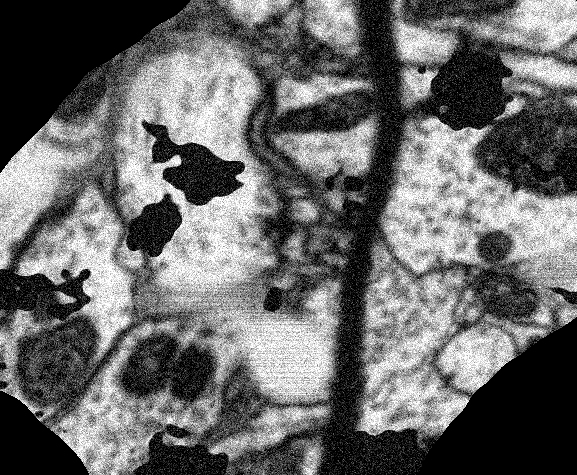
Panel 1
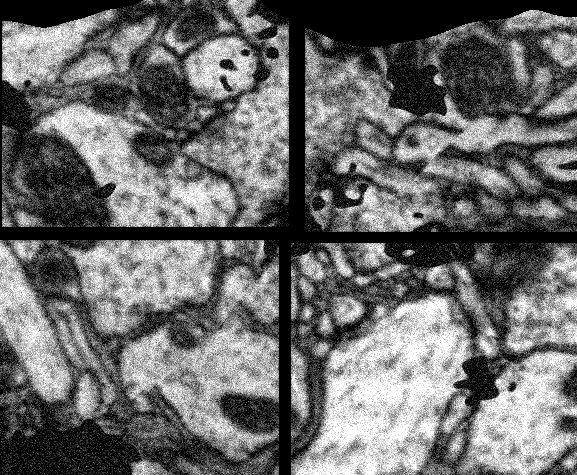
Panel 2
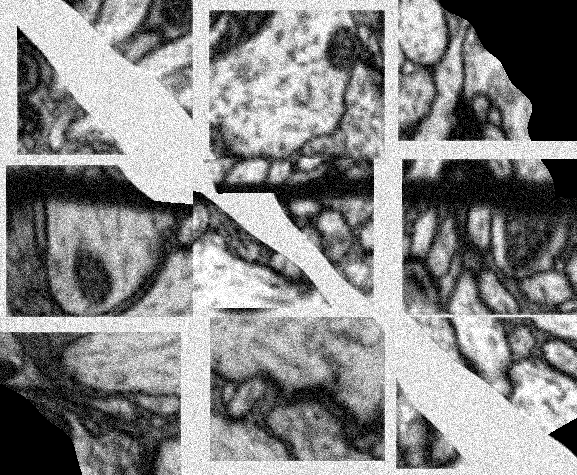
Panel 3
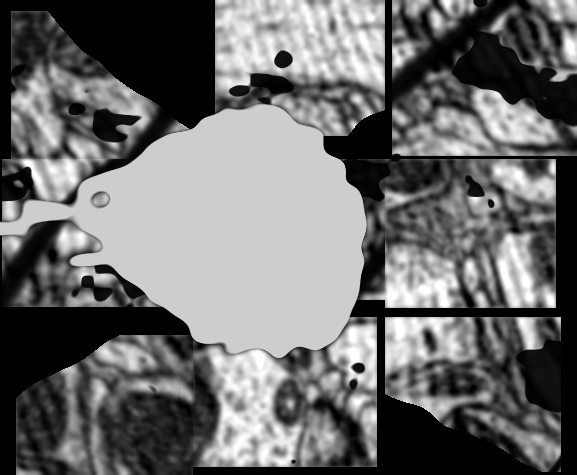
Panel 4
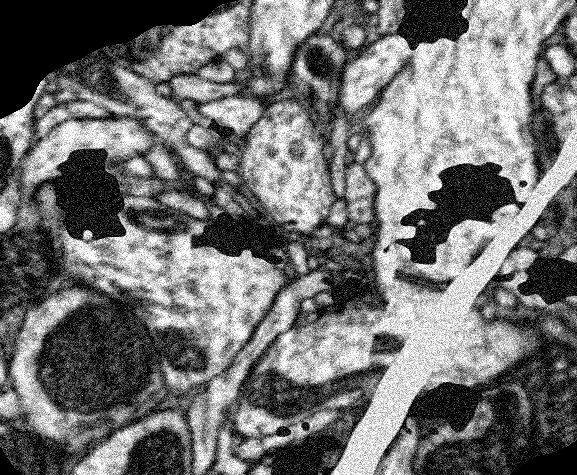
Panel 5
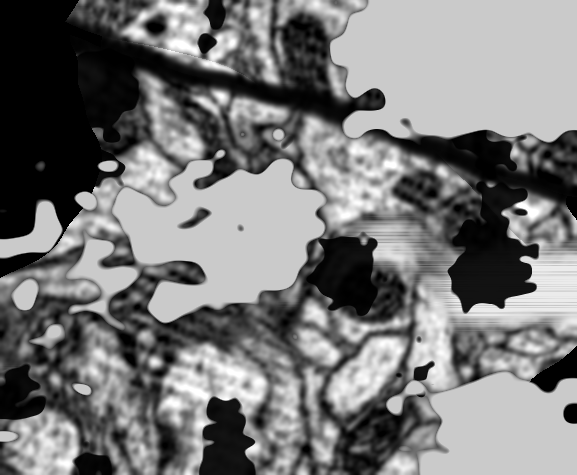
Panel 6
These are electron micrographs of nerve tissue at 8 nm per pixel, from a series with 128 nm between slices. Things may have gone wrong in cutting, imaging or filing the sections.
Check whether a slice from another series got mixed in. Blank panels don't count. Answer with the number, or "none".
none

